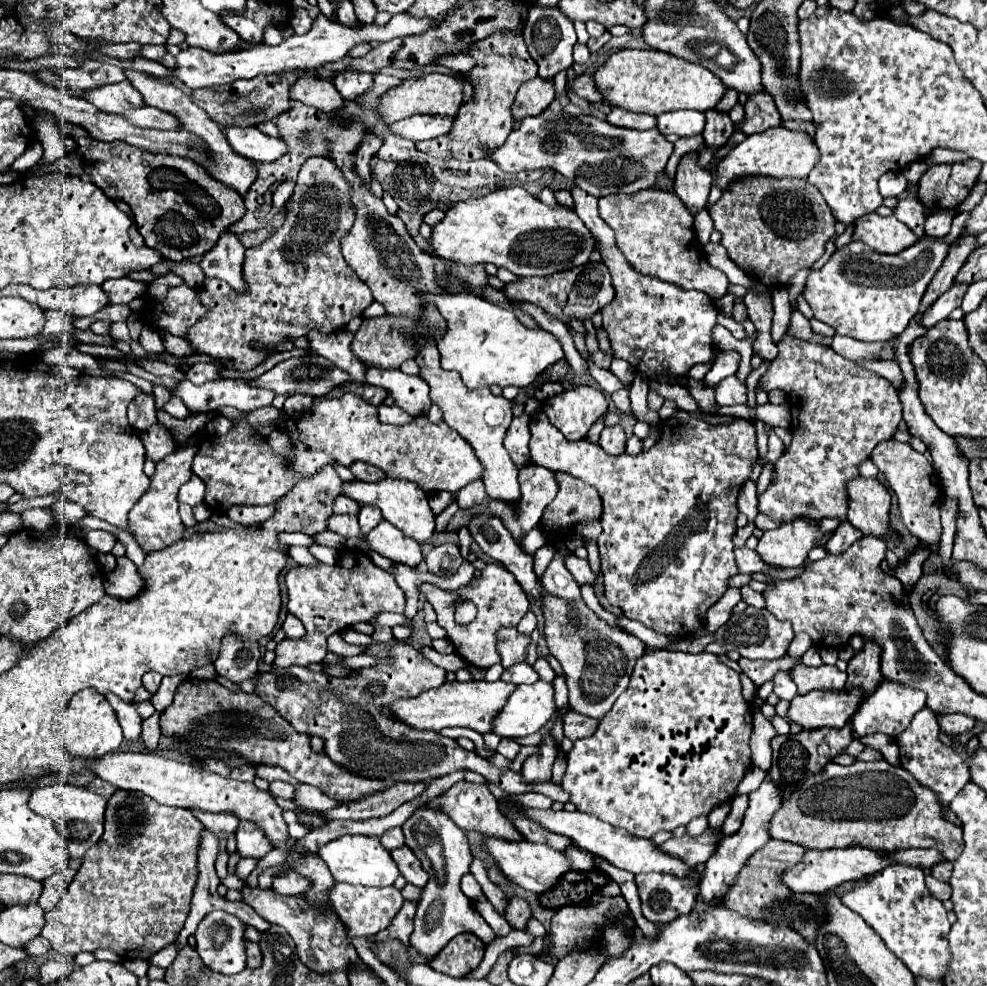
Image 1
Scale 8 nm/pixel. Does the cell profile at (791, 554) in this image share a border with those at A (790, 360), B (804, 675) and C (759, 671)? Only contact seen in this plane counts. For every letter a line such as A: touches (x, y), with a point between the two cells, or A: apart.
A: touches (812, 520)
B: apart
C: apart

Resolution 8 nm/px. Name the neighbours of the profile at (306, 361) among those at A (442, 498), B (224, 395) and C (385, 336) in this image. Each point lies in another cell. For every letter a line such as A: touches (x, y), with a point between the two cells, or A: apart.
A: apart
B: touches (261, 387)
C: apart

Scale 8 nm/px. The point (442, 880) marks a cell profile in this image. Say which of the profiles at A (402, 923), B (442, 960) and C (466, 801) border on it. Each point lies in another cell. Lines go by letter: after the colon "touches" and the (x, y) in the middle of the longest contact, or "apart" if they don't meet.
A: touches (413, 922)
B: touches (456, 936)
C: touches (446, 815)

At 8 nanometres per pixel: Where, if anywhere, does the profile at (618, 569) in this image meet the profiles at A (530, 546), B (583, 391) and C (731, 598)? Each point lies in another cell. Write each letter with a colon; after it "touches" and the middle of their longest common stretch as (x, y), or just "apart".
A: apart
B: touches (559, 430)
C: touches (713, 604)

